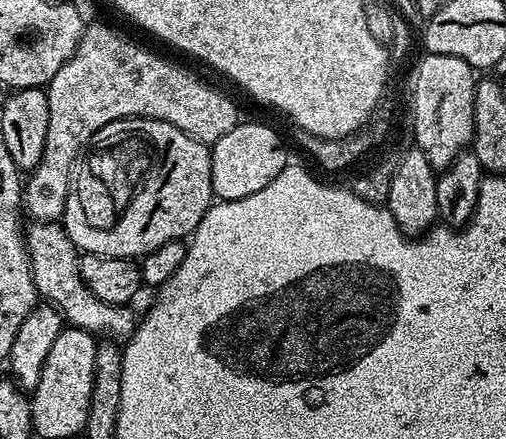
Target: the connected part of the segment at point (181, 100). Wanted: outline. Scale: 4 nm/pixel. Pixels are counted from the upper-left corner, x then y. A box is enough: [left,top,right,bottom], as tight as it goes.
[24,25,240,222]

